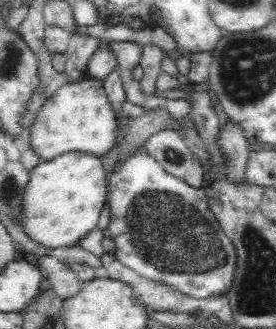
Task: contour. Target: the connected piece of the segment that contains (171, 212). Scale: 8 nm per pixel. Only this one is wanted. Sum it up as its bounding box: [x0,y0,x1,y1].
[107,149,239,301]

